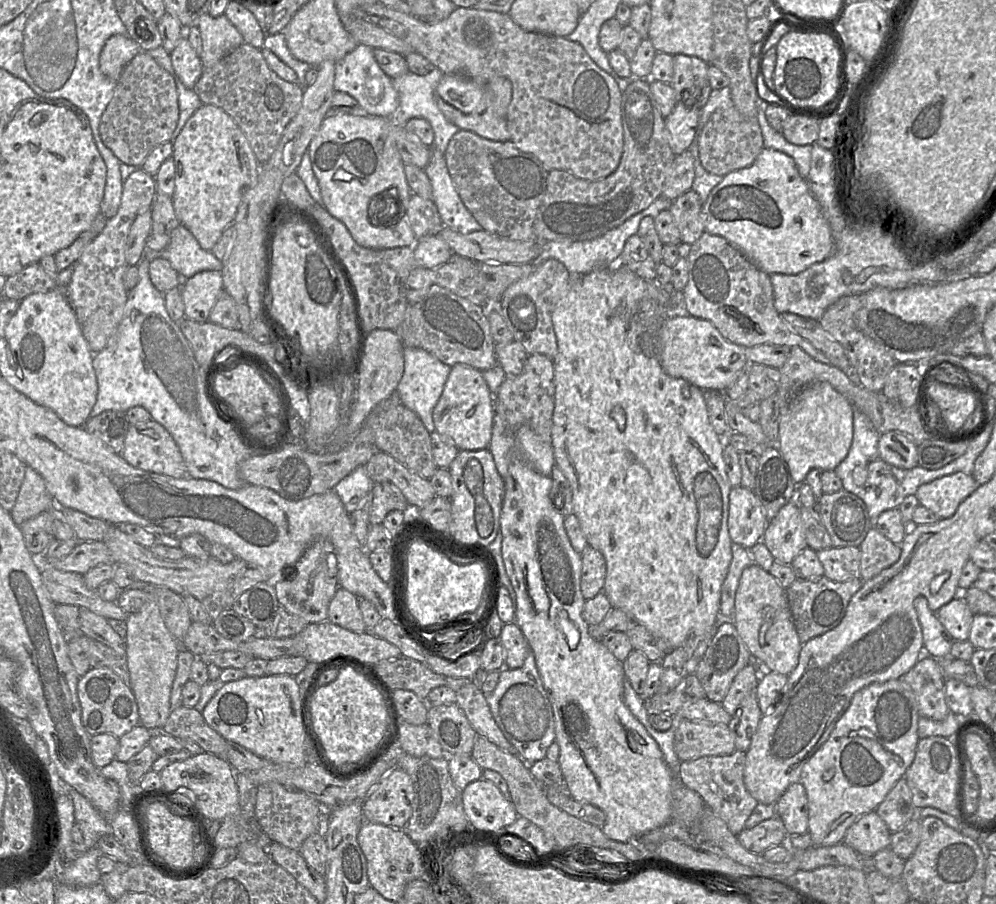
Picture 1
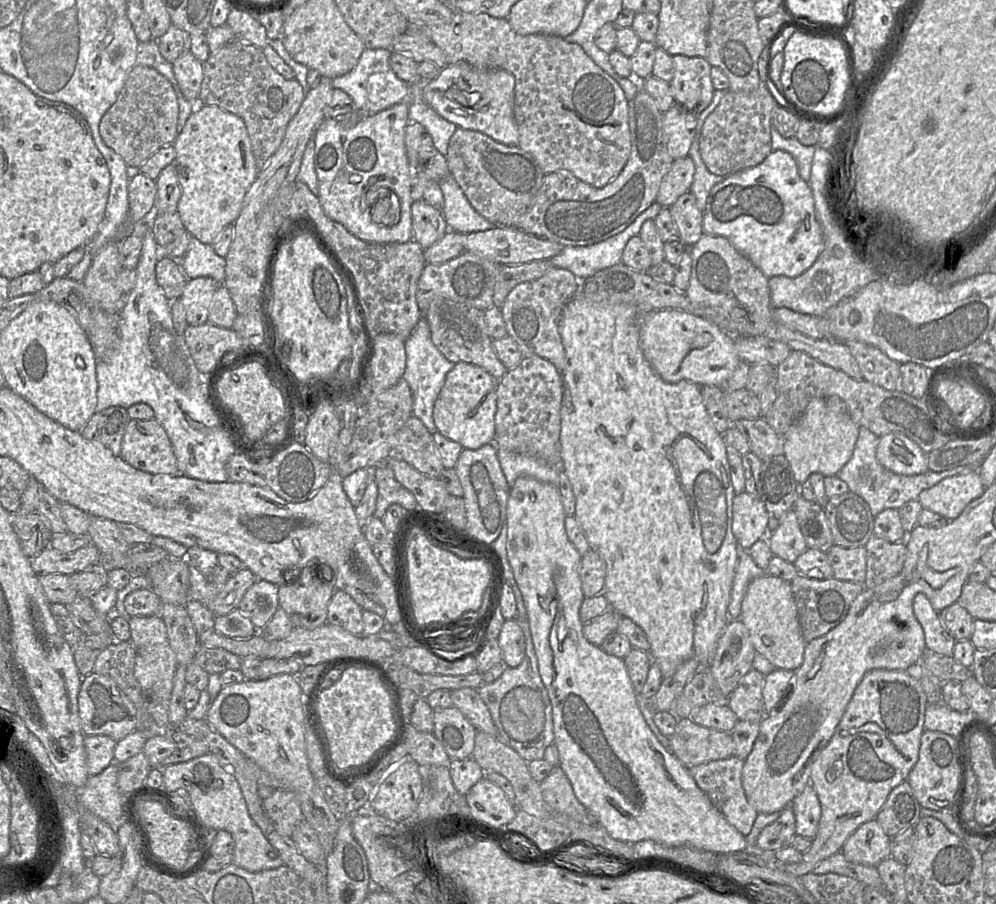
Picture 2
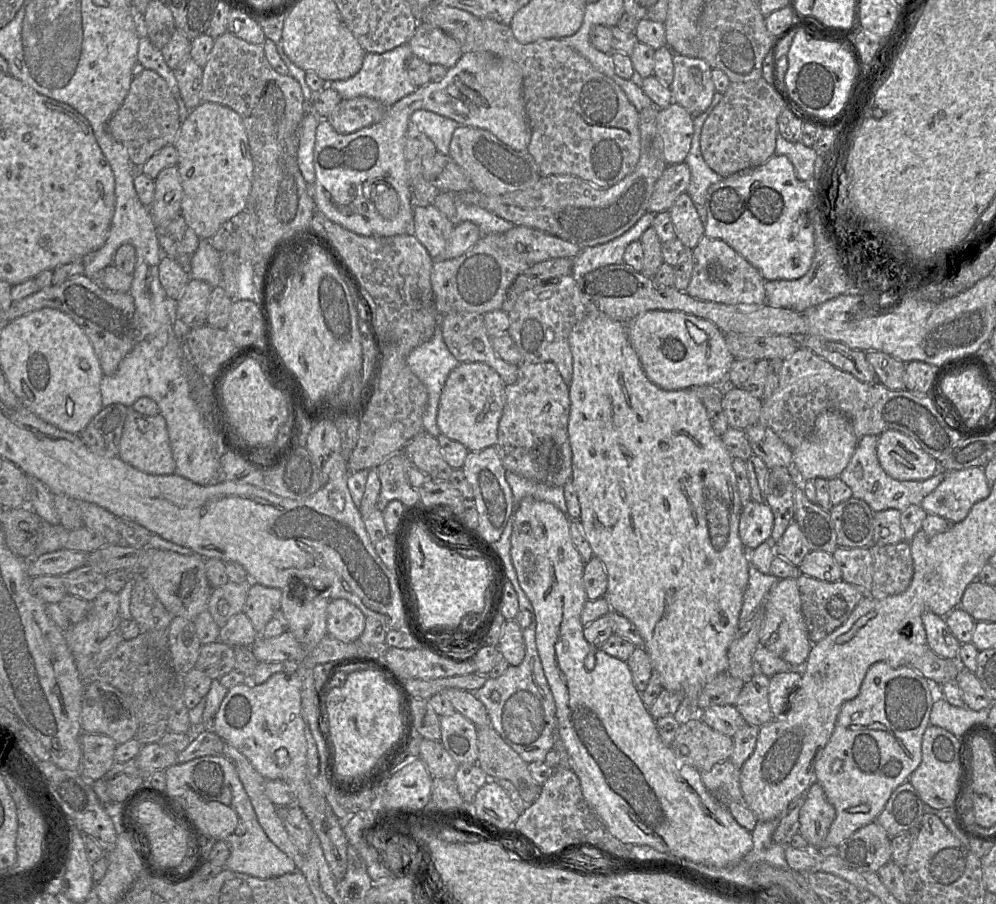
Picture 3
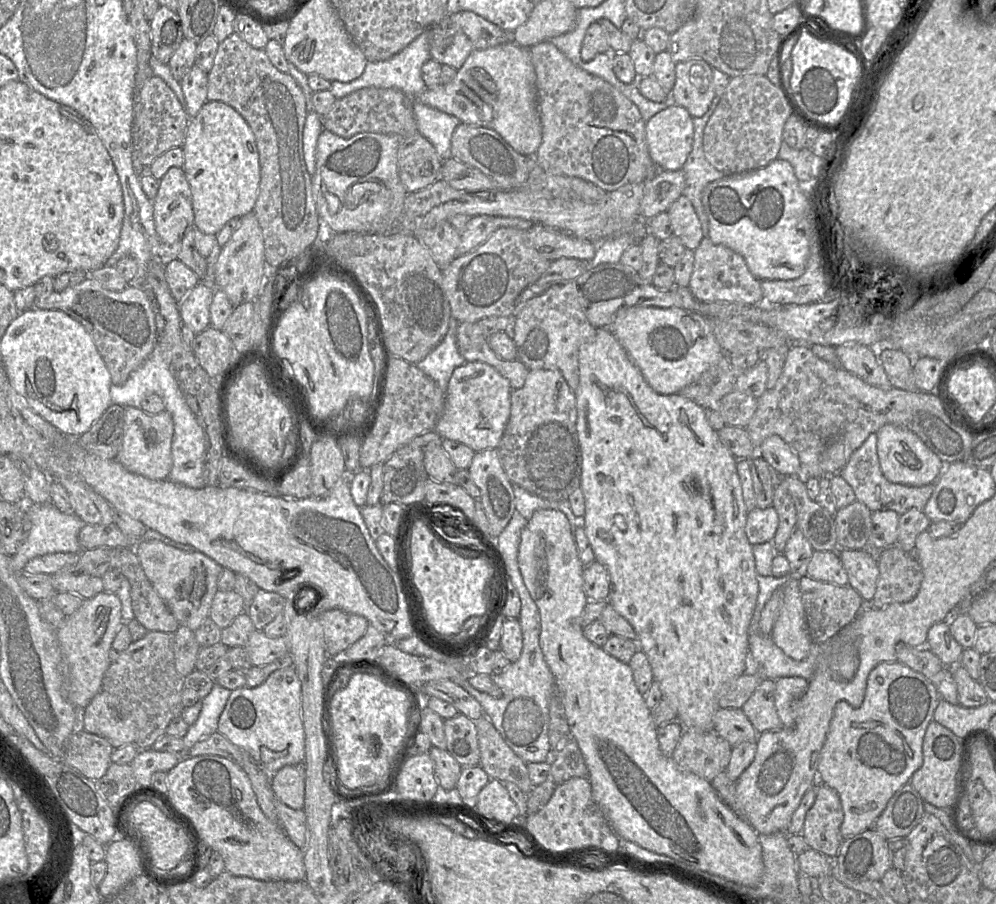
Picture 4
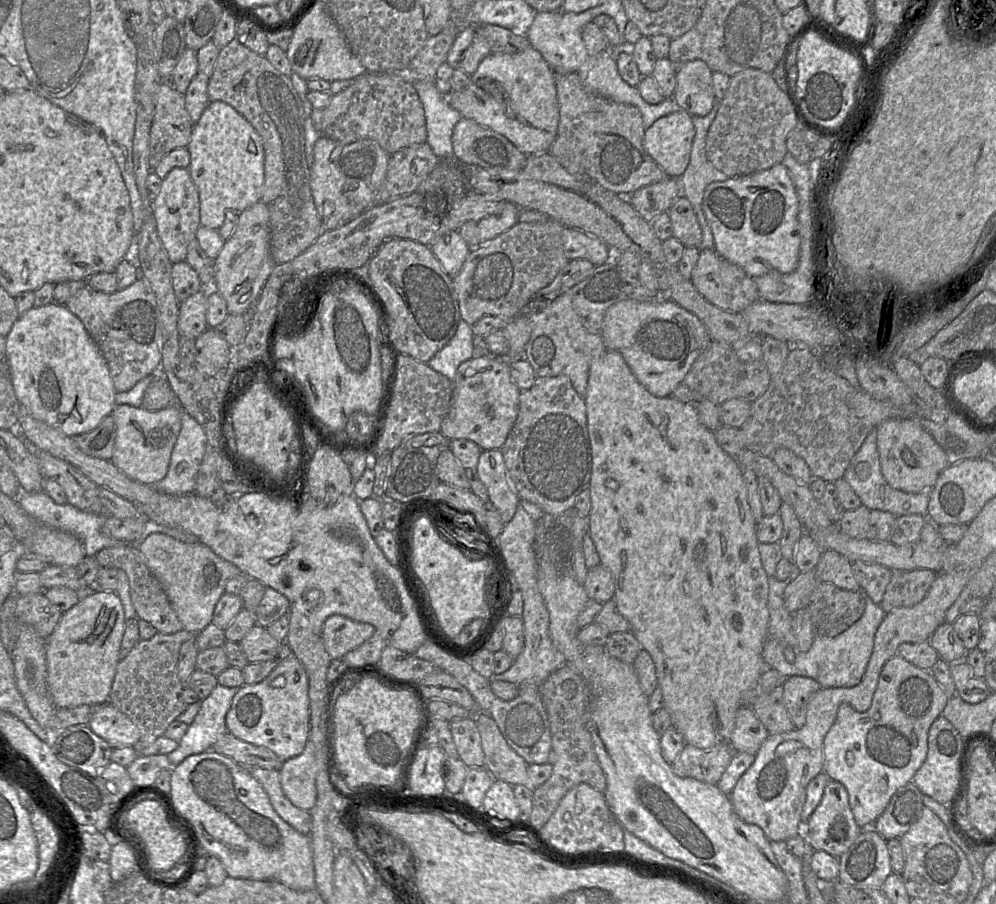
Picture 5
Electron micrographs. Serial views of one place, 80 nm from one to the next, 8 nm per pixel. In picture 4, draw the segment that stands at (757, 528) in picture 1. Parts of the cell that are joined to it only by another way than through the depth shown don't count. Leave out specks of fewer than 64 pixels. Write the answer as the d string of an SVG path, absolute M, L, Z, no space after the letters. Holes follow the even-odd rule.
M756 507L747 514L745 533L751 545L772 542L778 528L778 514L775 508Z

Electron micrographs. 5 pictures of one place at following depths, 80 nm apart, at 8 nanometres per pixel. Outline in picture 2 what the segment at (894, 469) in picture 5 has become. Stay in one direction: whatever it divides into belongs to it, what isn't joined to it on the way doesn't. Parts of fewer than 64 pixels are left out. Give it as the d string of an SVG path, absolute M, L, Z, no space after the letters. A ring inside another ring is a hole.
M899 432L880 437L876 457L887 470L900 475L923 474L929 470L927 453Z

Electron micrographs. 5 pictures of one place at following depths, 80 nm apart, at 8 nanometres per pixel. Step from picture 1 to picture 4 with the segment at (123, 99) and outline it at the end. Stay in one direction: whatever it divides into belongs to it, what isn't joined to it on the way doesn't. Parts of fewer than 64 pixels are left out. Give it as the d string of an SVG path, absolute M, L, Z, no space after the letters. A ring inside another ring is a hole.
M153 75L135 92L132 142L134 167L148 168L166 151L182 147L190 117L170 87L158 76Z

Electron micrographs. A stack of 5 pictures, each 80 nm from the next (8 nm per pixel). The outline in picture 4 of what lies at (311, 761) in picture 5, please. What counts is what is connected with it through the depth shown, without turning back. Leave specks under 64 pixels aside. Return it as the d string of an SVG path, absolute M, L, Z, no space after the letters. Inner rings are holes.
M302 764L286 765L271 776L271 788L281 802L293 809L303 809L305 797L305 766Z

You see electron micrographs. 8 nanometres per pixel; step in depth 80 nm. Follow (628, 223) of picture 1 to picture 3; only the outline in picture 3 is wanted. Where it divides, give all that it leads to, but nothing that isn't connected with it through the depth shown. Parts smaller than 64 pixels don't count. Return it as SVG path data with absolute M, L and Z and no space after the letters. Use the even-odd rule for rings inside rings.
M646 212L637 222L621 236L593 247L582 248L573 258L572 276L577 281L586 273L597 268L624 263L623 255L627 246L640 240L644 231L652 226L654 213Z

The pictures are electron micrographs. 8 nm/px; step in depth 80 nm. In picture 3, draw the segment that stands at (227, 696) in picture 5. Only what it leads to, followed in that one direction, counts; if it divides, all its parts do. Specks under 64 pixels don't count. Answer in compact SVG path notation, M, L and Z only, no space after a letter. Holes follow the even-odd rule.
M212 679L208 694L202 697L197 706L189 710L191 727L188 734L191 734L191 741L204 730L211 729L214 717L227 692L228 689L220 683L219 679Z

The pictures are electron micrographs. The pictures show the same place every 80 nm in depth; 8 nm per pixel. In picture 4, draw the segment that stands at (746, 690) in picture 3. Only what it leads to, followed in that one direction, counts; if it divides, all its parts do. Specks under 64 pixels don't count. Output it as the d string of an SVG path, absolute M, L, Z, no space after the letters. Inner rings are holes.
M764 678L741 707L758 733L783 727L774 703L775 685L775 680Z

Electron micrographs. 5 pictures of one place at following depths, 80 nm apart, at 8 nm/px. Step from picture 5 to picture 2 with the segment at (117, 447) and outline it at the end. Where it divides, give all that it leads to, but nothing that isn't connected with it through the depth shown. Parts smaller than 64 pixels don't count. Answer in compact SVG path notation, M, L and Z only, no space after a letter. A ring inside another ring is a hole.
M130 419L120 456L132 467L152 474L179 474L164 427L155 419Z

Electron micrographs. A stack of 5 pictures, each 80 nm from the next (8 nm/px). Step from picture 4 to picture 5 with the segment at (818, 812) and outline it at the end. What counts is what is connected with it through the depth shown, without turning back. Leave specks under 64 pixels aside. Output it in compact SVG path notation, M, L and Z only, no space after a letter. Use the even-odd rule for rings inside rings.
M830 780L824 788L819 805L805 822L807 843L815 851L825 851L839 858L849 849L861 831L850 809L846 788L840 782Z

